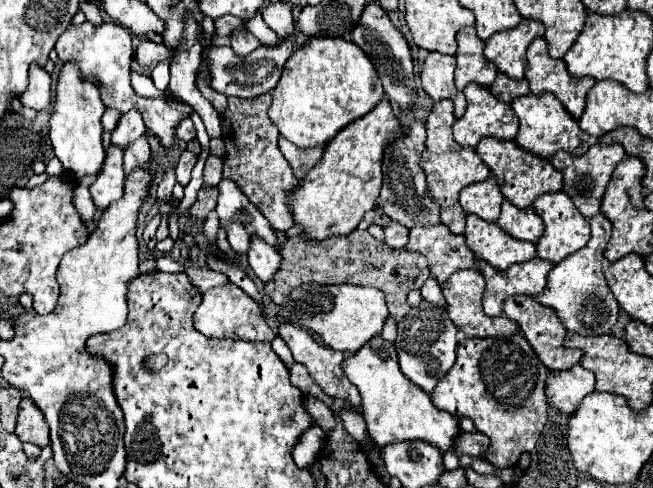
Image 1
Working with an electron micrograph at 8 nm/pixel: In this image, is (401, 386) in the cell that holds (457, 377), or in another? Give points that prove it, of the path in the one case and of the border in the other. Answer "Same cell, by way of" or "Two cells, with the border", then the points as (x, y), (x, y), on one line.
Two cells, with the border (430, 395), (434, 406), (438, 410), (444, 410), (444, 412), (449, 412), (457, 417)

